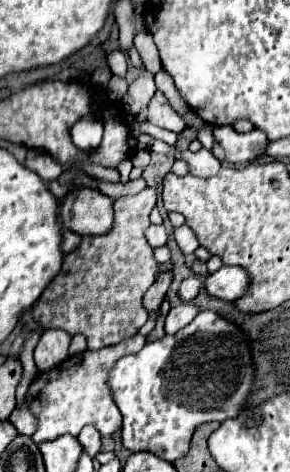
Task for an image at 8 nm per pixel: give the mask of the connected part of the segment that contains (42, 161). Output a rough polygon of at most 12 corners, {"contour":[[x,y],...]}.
{"contour":[[31,149],[25,166],[47,183],[57,179],[67,166],[47,152]]}

